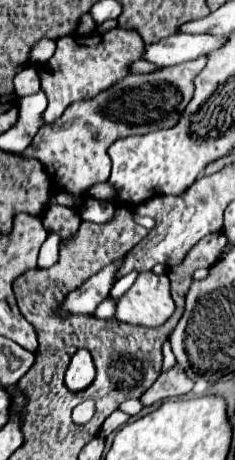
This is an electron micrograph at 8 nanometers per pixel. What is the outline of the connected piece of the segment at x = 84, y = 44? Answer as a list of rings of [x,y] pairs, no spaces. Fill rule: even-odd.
[[[112,29],[108,33],[80,35],[78,37],[60,37],[56,53],[42,65],[36,67],[40,77],[40,89],[48,97],[48,109],[44,113],[44,121],[52,123],[56,117],[64,113],[64,109],[80,99],[94,97],[102,89],[114,85],[128,75],[128,63],[142,59],[142,37],[132,29]]]

